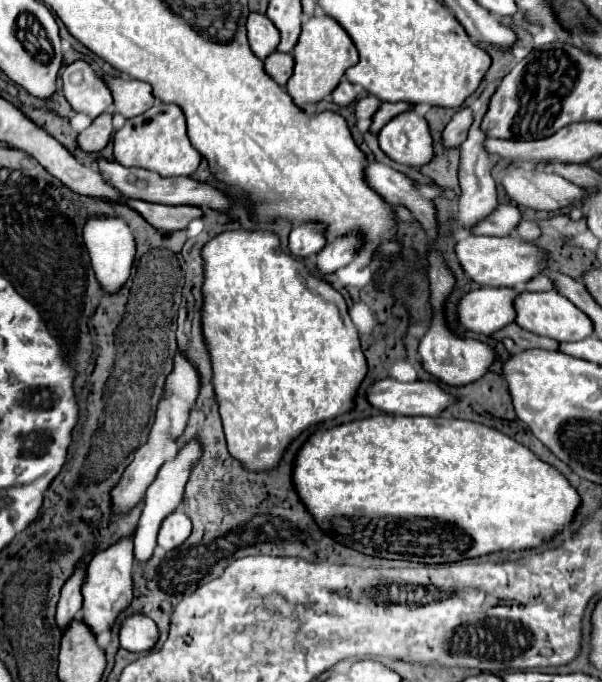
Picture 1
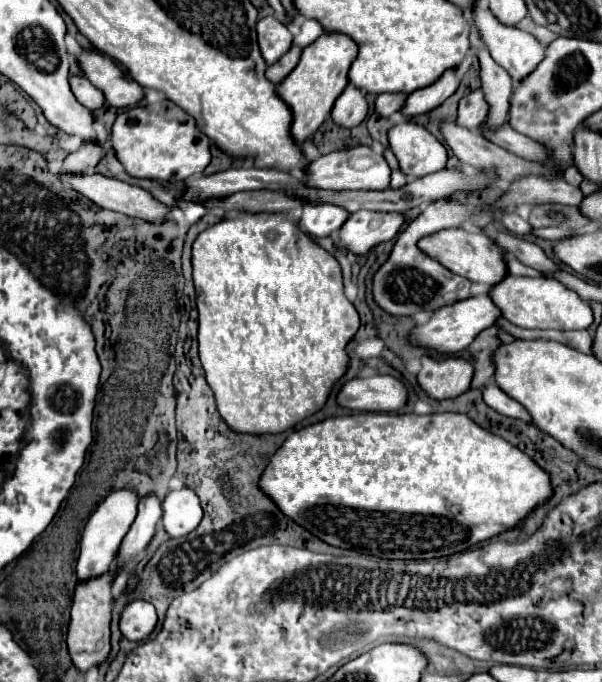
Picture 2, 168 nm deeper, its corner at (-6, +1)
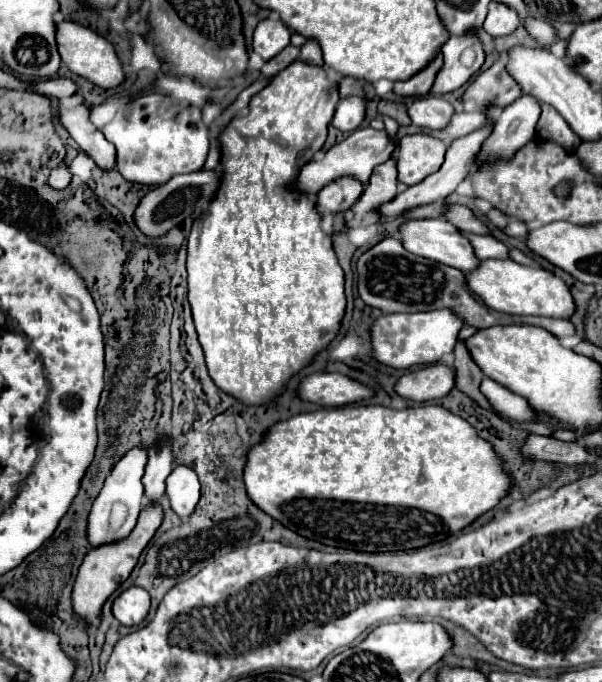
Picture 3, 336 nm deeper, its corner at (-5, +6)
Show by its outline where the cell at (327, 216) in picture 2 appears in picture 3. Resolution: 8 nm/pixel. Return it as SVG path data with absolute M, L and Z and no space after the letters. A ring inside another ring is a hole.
M339 178L317 192L317 208L321 212L347 212L359 198L363 186L355 178Z

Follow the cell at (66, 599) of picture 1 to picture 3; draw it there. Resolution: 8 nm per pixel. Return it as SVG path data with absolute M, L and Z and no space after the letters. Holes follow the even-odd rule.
M133 448L115 464L111 474L107 476L105 486L95 498L89 520L87 520L87 540L91 548L121 542L135 528L139 512L141 512L141 500L143 500L141 478L143 478L145 464L147 464L147 452L143 448Z

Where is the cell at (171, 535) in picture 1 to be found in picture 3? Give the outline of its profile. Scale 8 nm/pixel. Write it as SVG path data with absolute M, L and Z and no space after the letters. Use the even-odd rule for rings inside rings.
M177 466L167 478L167 498L171 510L181 520L187 520L195 512L197 502L201 498L197 474L187 466Z

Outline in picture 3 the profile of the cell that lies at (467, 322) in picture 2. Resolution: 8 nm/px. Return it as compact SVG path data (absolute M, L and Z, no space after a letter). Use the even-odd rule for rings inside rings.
M439 308L431 312L417 312L417 314L385 314L379 320L375 320L371 328L373 356L379 362L393 368L435 364L445 354L453 352L463 326L465 326L463 318L457 316L451 308Z

